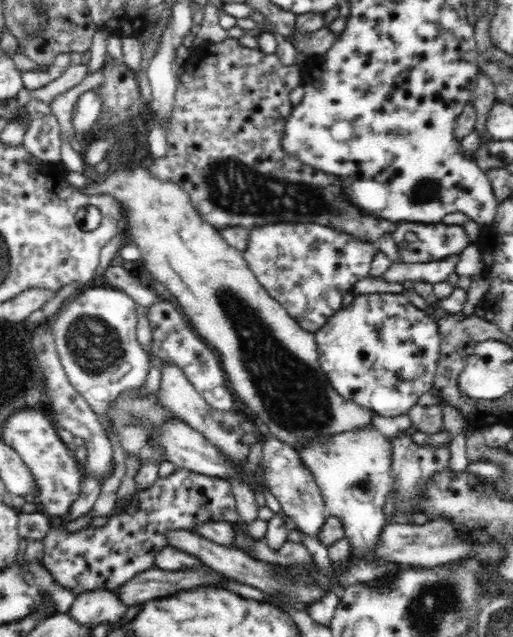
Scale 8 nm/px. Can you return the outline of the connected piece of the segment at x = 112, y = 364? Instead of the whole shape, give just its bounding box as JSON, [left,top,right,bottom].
[50,286,150,417]

